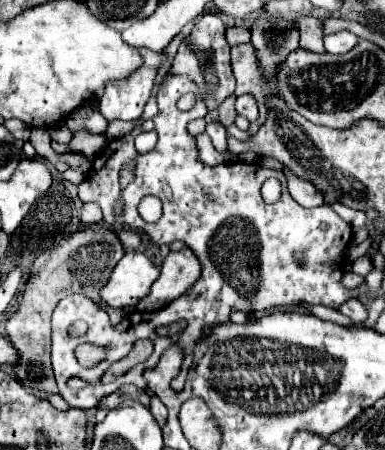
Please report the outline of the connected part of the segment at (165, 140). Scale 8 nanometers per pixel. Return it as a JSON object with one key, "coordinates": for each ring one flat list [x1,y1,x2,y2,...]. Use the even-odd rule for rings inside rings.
{"coordinates":[[171,76,159,90,157,104,159,114,155,118,145,120,133,132,111,140,107,148,93,160,93,172,79,184,79,198,81,202,99,204,103,210,103,220,109,226,121,222,131,228,139,228,157,244,171,244,175,240,181,240,195,252,203,266,203,272,197,284,181,298,173,300,169,306,155,312,129,312,117,326,111,326,107,316,97,316,97,306,93,306,95,302,91,302,83,294,67,296,57,304,53,312,53,372,57,386,61,386,59,394,69,404,69,408,93,408,103,396,115,392,123,384,135,384,143,388,141,372,145,368,155,368,155,364,159,364,159,356,171,344,179,344,179,348,183,348,183,368,179,370,179,376,171,380,171,388,175,392,181,392,185,384,185,372,189,370,193,360,191,354,195,342,209,332,209,326,213,322,229,320,231,310,267,310,273,306,295,304,299,300,333,308,335,304,341,304,349,298,357,298,357,290,345,290,341,286,345,262,343,252,353,236,351,226,343,218,339,218,329,206,309,210,297,204,287,190,287,178,281,170,267,170,259,164,247,162,219,164,213,168,203,164,195,148,195,138,187,132,187,124,193,118,205,116,207,108,203,98,199,96,199,90,189,78],[187,92,197,94,197,104,191,110,183,112,177,108,177,100],[153,128,159,134,155,150,137,154,133,146,135,136],[131,158,137,160,135,180,123,188,119,182,119,170,125,160],[269,176,277,178,283,184,283,194,275,204,265,204,261,198,261,186],[145,196,157,196,163,202,163,216,157,222,145,222,137,212,141,198],[119,198,123,200,123,214,115,216,113,210],[323,222,329,224,327,230,321,230],[129,316,137,318,131,320],[79,320,87,322,85,334,91,334,91,344,107,346,107,358,91,370,83,370,75,358,75,348,77,344,83,344,83,336,69,334,69,326],[177,320,187,322,179,336,159,338,155,334,159,326,169,326],[143,338,149,338,155,346,147,362,133,366,115,382,103,384,101,376,111,366,111,362,125,358,133,344],[71,376,81,378,87,386,79,390,67,388,65,382]]}

